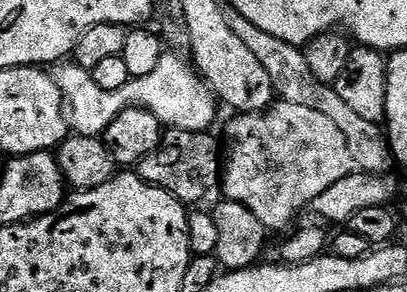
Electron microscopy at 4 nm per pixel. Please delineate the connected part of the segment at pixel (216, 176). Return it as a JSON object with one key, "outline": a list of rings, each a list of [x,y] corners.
{"outline":[[[168,129],[160,137],[159,147],[149,156],[139,161],[137,173],[150,186],[161,188],[172,194],[178,202],[192,204],[199,202],[211,189],[218,187],[221,182],[221,146],[211,139],[210,133],[198,130]]]}

